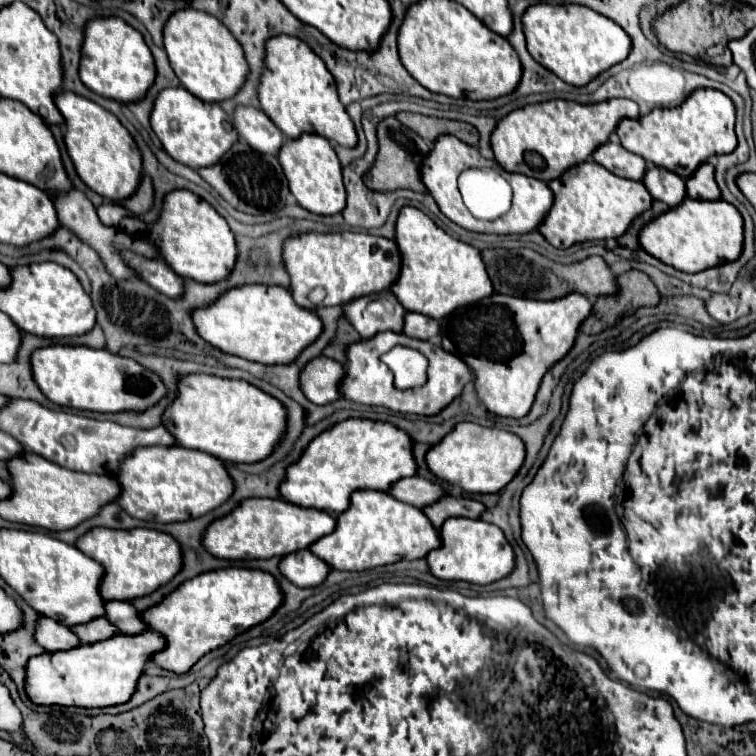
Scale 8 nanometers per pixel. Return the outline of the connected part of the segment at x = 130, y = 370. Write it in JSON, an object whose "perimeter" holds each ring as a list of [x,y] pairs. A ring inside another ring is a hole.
{"perimeter":[[[45,346],[31,354],[31,374],[39,390],[55,404],[77,410],[121,412],[125,408],[149,408],[165,396],[159,376],[139,368],[131,358],[121,358],[107,350],[89,346]]]}

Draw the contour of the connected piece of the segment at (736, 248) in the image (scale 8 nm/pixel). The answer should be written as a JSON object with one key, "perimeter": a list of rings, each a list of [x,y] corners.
{"perimeter":[[[685,198],[679,206],[669,208],[655,220],[643,226],[639,232],[641,248],[657,260],[681,270],[695,274],[699,270],[725,264],[741,254],[743,220],[735,206],[725,200],[693,200]]]}

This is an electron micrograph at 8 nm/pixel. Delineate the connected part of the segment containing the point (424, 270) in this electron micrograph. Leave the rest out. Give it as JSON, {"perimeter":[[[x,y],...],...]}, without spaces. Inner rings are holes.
{"perimeter":[[[405,206],[399,212],[395,244],[401,256],[401,274],[391,284],[391,292],[407,312],[419,312],[441,320],[459,306],[491,296],[493,284],[485,272],[479,250],[445,234],[421,210]]]}

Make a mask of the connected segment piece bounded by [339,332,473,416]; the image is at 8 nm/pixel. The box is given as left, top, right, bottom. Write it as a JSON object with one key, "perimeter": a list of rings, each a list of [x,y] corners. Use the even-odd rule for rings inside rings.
{"perimeter":[[[381,332],[381,334],[375,334],[373,338],[369,340],[361,340],[361,342],[355,342],[347,348],[347,372],[341,380],[341,396],[347,398],[347,400],[353,400],[357,404],[365,404],[365,406],[385,406],[393,412],[403,412],[403,414],[419,414],[419,416],[433,416],[437,412],[441,412],[461,390],[463,386],[473,380],[473,374],[469,370],[469,366],[445,352],[441,346],[433,346],[431,342],[423,342],[423,340],[415,340],[415,338],[409,338],[405,334],[397,334],[397,332]],[[397,344],[403,344],[403,346],[411,346],[415,350],[421,350],[421,354],[427,356],[429,360],[429,380],[425,384],[425,388],[413,388],[409,392],[401,392],[397,388],[393,388],[393,376],[389,372],[389,368],[379,360],[381,354],[389,352],[393,346]]]}

